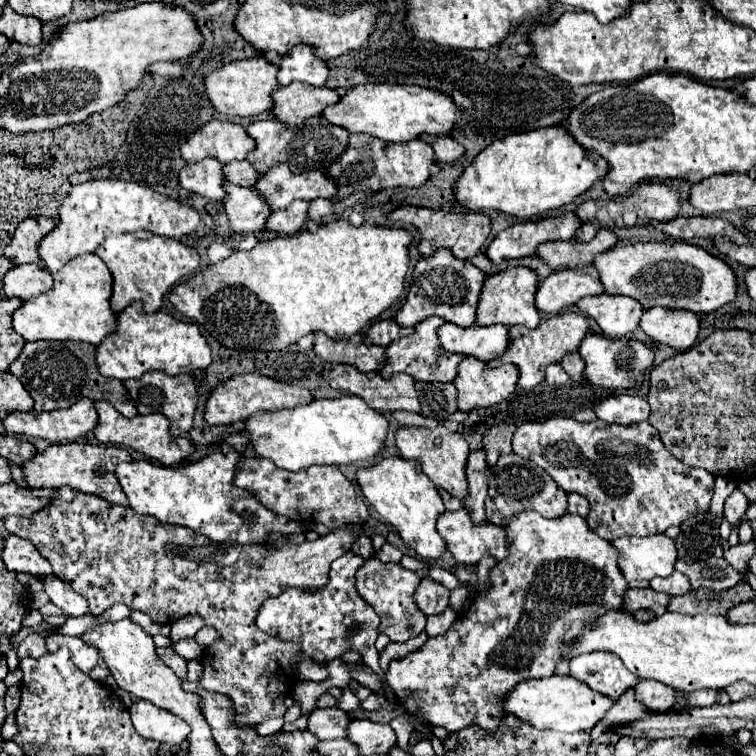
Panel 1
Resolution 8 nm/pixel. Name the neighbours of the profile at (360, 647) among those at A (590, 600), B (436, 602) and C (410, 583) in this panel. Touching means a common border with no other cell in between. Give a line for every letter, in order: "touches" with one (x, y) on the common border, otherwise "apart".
A: touches (390, 686)
B: apart
C: touches (364, 598)

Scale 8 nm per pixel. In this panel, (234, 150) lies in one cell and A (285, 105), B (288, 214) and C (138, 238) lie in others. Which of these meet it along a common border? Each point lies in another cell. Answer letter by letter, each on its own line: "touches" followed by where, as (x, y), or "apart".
A: apart
B: apart
C: apart

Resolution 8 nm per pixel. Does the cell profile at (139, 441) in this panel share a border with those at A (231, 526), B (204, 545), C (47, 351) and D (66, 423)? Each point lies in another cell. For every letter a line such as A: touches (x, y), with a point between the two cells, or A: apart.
A: touches (164, 464)
B: apart
C: touches (115, 408)
D: touches (97, 416)

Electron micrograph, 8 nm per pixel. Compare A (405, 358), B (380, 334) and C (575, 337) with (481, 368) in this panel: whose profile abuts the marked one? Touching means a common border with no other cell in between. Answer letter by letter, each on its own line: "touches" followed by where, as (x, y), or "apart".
A: touches (456, 370)
B: apart
C: touches (516, 369)

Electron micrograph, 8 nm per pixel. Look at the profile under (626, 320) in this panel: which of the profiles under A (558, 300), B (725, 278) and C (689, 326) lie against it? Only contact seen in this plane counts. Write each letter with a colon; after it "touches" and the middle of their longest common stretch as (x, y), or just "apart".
A: touches (588, 296)
B: touches (627, 296)
C: touches (640, 318)

